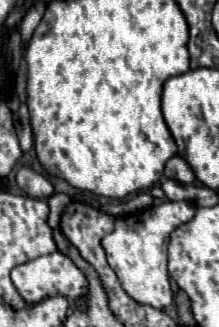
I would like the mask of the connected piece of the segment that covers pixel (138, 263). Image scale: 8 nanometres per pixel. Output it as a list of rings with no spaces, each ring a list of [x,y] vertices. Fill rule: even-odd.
[[[167,201],[145,211],[115,219],[114,228],[103,237],[103,249],[111,269],[117,273],[123,289],[137,303],[151,305],[155,309],[165,309],[174,302],[173,291],[167,273],[167,239],[171,231],[187,221],[191,221],[195,207],[185,201]]]

